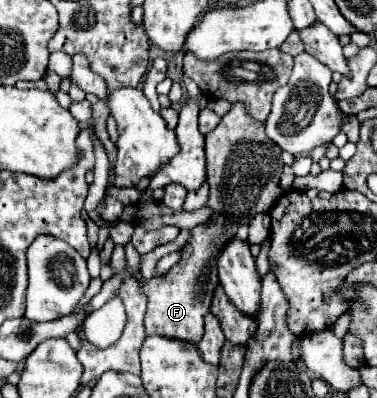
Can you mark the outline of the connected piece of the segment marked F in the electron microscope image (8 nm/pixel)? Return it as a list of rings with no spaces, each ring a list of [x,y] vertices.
[[[234,103],[232,109],[222,117],[218,127],[206,135],[206,183],[210,185],[210,197],[206,207],[212,209],[212,217],[208,223],[198,225],[190,229],[190,237],[186,245],[180,251],[180,261],[166,273],[166,275],[154,275],[144,283],[144,293],[148,297],[148,311],[146,311],[146,333],[148,335],[162,335],[168,339],[180,339],[188,343],[198,343],[202,339],[204,331],[204,317],[210,311],[210,303],[214,297],[218,281],[216,271],[216,257],[222,247],[234,239],[236,229],[240,225],[246,225],[256,213],[268,213],[274,203],[282,197],[282,189],[278,185],[280,173],[282,173],[282,149],[278,149],[264,133],[264,123],[252,119],[246,113],[246,107],[242,103]]]

